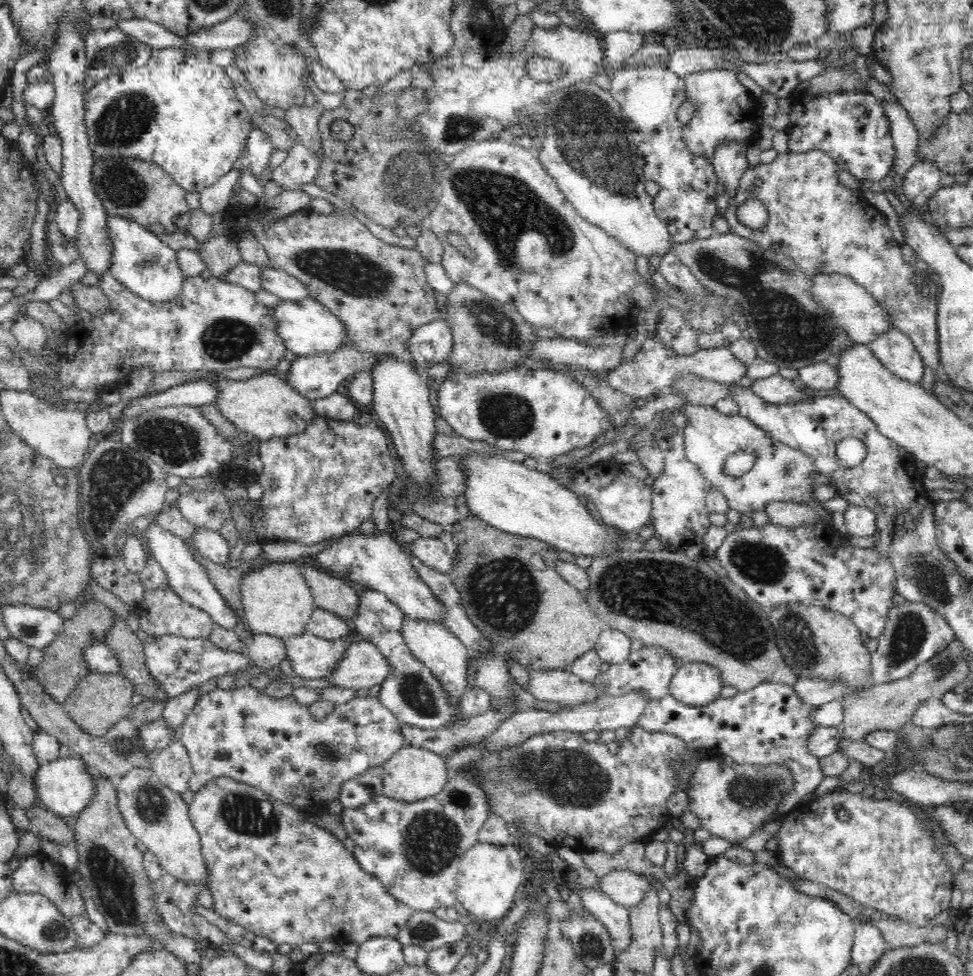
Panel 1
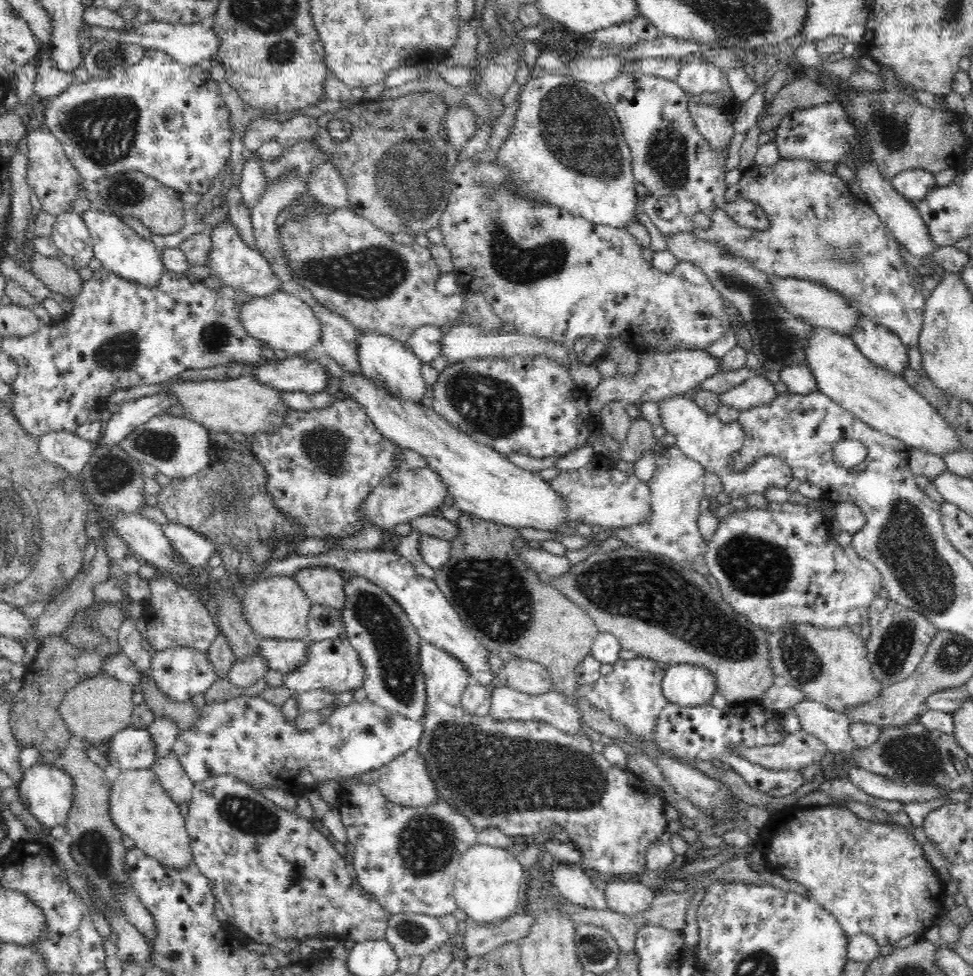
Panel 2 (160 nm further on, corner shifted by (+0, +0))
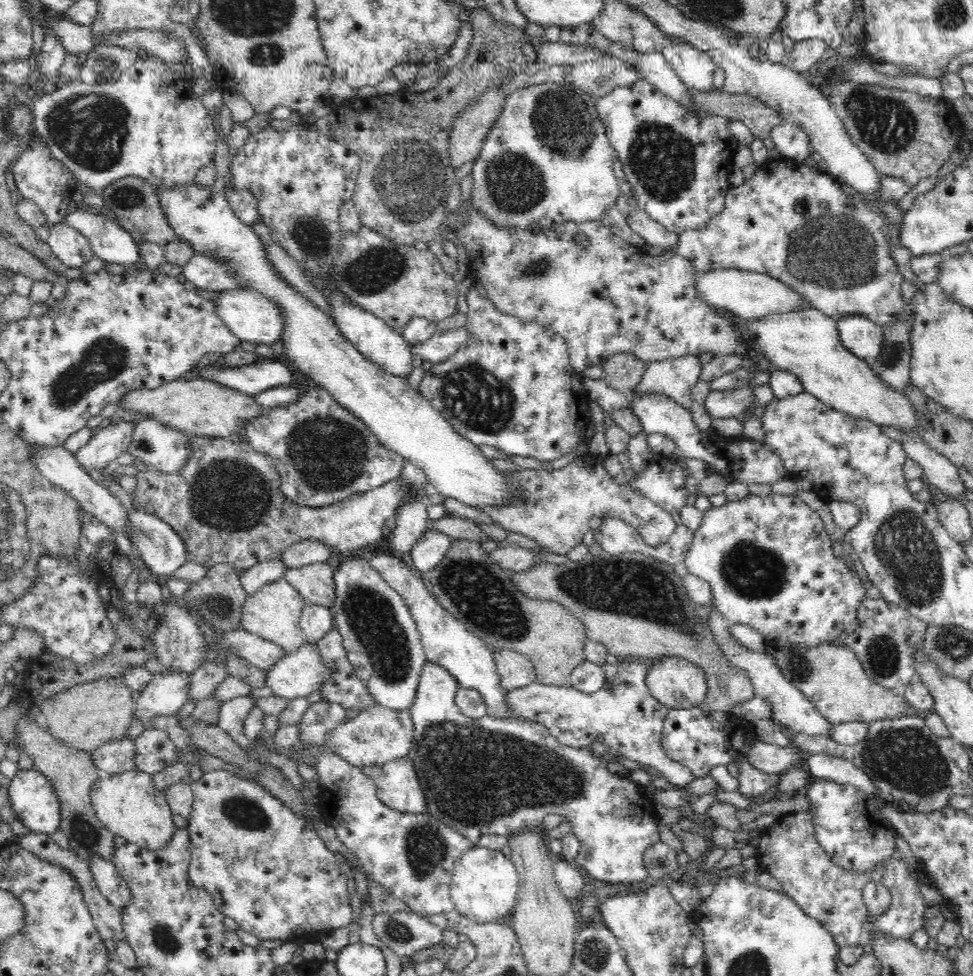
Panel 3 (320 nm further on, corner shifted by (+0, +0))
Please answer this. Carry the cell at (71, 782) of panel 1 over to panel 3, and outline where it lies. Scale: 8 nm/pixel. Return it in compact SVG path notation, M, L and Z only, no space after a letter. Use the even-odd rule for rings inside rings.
M34 768L20 770L8 787L11 807L29 831L52 835L59 830L60 803L44 774Z

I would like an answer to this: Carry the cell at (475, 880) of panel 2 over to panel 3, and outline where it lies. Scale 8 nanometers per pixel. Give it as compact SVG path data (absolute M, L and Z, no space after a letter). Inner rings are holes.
M476 845L456 861L450 894L455 909L461 915L484 924L512 914L520 884L515 864L509 858L501 851Z

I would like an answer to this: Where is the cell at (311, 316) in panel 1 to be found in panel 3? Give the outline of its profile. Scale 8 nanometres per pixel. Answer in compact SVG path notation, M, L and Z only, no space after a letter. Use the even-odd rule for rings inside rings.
M240 288L218 291L218 299L215 301L217 315L222 322L229 327L230 332L242 341L251 343L272 344L281 341L283 324L285 320L281 315L281 308L277 302L266 298L263 294L252 289Z

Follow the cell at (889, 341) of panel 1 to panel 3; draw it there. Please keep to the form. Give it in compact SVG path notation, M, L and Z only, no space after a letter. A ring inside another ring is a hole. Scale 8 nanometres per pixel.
M847 314L837 319L841 343L858 358L878 360L883 347L881 325L862 315Z

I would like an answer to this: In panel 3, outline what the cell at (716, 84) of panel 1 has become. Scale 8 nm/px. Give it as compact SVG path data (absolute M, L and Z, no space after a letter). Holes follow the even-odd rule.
M676 37L668 38L661 53L688 89L700 92L714 90L712 76L717 64L709 53L698 50L686 42L678 41Z

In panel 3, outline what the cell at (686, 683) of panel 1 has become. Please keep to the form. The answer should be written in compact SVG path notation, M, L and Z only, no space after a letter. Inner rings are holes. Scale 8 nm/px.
M682 657L654 659L645 683L652 697L669 710L699 707L708 690L703 670Z

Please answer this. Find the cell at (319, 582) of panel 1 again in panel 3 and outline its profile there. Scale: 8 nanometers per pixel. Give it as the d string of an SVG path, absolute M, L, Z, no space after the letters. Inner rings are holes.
M335 562L310 564L286 570L284 579L304 598L306 604L332 607L335 602Z

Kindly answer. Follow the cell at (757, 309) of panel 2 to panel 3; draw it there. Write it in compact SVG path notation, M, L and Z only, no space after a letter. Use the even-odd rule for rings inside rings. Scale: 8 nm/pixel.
M637 206L629 207L626 223L628 223L632 231L640 235L647 244L655 247L671 250L672 247L675 247L678 240L680 240L680 235L667 232L662 225L652 220L644 209L639 209Z

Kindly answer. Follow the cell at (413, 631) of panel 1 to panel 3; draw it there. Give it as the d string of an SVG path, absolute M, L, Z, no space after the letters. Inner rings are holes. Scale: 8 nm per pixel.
M426 662L420 675L414 704L409 710L413 720L414 738L412 748L406 757L415 764L414 768L418 780L420 780L420 784L422 784L422 792L426 794L426 810L430 813L430 816L437 818L440 822L446 824L446 826L457 830L462 836L465 836L472 845L476 846L479 838L482 838L484 834L509 836L522 829L541 828L544 817L547 814L560 814L565 820L571 822L572 833L578 837L581 843L580 853L575 858L575 863L580 868L585 868L586 872L588 872L592 878L596 878L596 880L601 880L602 882L608 882L614 886L642 882L642 880L649 875L644 864L643 855L650 846L660 842L658 832L659 821L655 816L652 799L649 799L645 794L644 784L636 783L629 777L620 778L616 774L612 774L607 767L608 759L594 757L590 747L578 748L574 746L564 746L555 740L554 736L548 732L548 729L539 722L526 719L522 720L514 716L508 719L470 719L466 717L460 709L458 709L455 702L455 694L459 688L458 681L445 668L433 662Z

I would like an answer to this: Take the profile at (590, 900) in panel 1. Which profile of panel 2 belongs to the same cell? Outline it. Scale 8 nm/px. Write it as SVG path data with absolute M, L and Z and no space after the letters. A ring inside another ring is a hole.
M560 864L551 871L550 881L561 900L598 910L607 908L605 891L594 886L588 873L580 866Z

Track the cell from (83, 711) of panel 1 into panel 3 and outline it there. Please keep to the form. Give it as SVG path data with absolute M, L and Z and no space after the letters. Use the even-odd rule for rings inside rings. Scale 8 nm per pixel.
M122 676L99 678L57 692L48 700L39 702L41 714L46 717L47 731L66 746L91 753L127 734L134 716L135 703L131 690Z

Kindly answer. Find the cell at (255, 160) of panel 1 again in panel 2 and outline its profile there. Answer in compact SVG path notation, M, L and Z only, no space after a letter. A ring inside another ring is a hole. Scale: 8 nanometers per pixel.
M262 158L246 162L239 179L241 204L252 210L267 188L267 180L262 171Z

